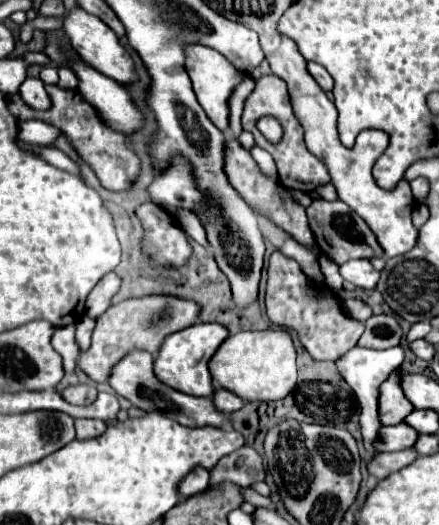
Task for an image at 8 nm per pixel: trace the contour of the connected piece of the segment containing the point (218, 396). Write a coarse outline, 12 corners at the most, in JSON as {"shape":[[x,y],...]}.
{"shape":[[217,389],[213,405],[221,413],[233,413],[243,407],[237,395]]}

